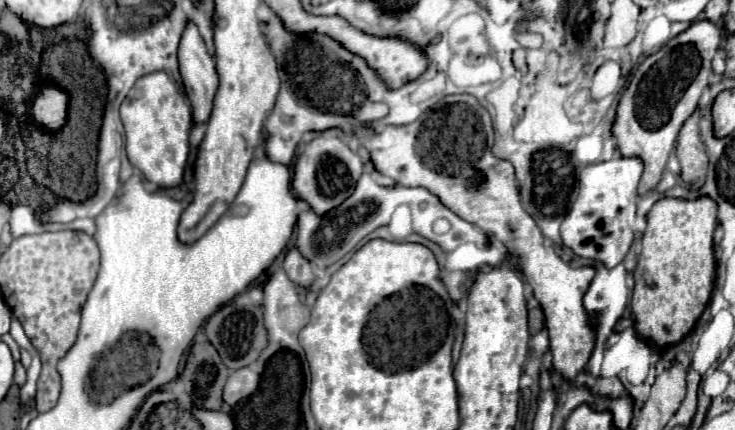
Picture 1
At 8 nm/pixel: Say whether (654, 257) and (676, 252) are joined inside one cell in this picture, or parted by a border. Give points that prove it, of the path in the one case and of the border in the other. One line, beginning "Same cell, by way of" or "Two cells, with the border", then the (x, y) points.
Same cell, by way of (665, 255)

